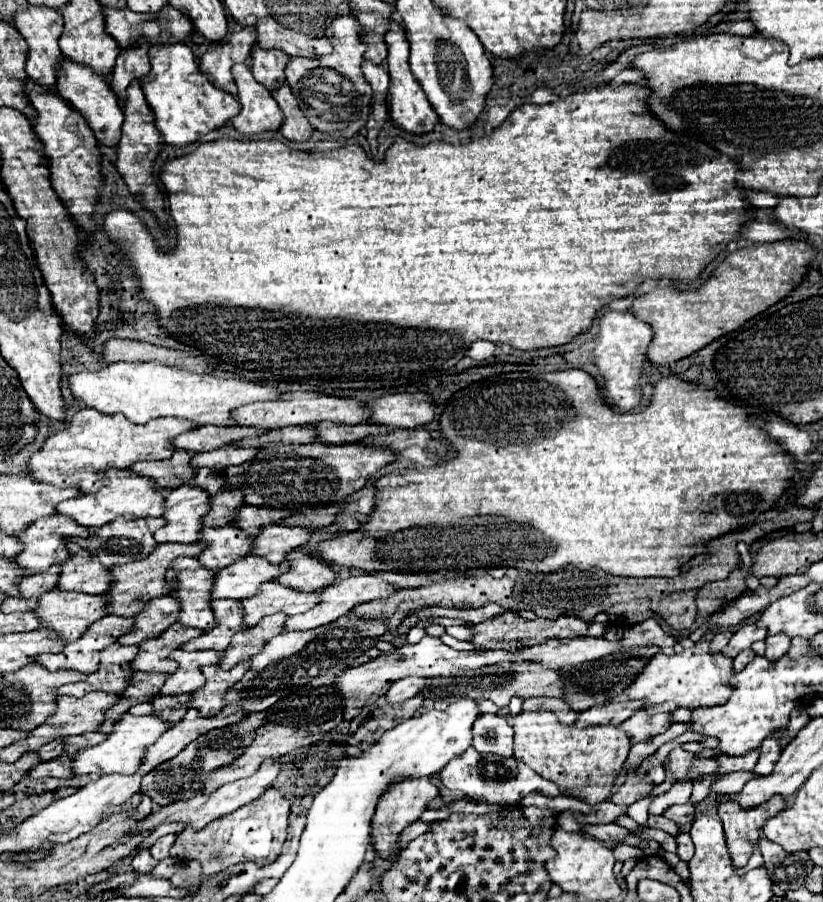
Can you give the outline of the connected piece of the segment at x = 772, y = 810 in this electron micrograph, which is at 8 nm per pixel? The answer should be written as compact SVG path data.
M771 798L771 802L765 802L765 806L751 810L739 808L735 800L725 800L719 804L719 818L723 822L727 848L737 868L743 868L751 858L765 820L785 810L785 806L787 802L783 798Z

